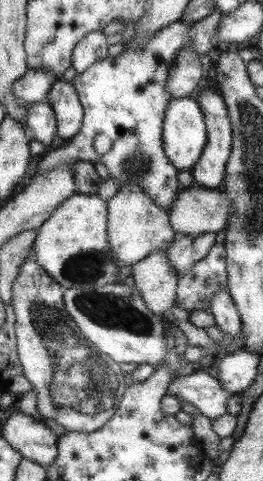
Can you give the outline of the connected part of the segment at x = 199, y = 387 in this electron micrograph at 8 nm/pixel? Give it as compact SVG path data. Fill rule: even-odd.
M202 369L188 376L173 378L168 394L191 403L212 420L227 414L227 401L233 397L231 392L223 388L219 379Z

